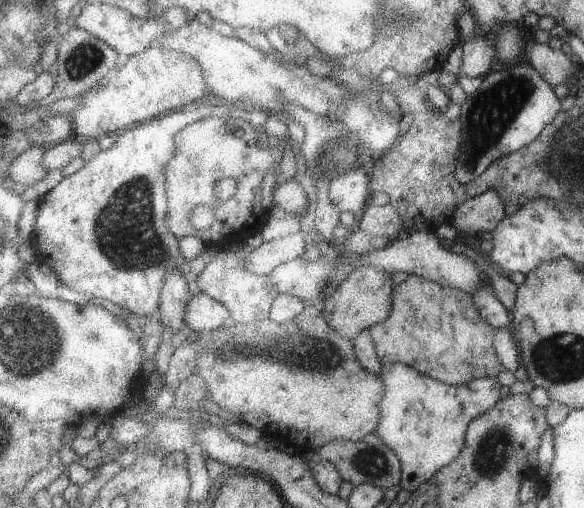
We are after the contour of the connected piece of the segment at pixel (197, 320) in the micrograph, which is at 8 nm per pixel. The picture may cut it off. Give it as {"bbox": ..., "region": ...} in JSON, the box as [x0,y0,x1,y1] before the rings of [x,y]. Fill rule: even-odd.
{"bbox":[186,292,231,336],"region":[[[200,292],[190,299],[186,307],[186,325],[193,336],[206,331],[216,331],[231,322],[231,314],[226,305]]]}

